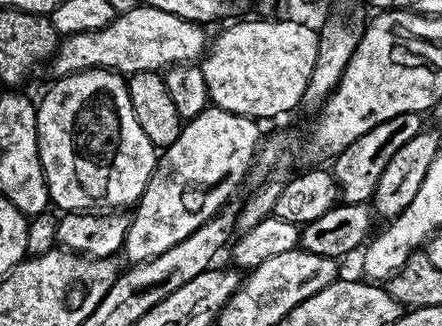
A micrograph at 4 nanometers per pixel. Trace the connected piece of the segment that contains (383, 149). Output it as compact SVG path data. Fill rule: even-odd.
M416 112L396 114L396 118L388 118L388 122L380 122L380 126L372 126L368 134L360 134L352 146L348 146L332 161L334 181L338 184L341 199L348 204L365 204L373 201L376 182L380 182L380 174L384 174L384 166L392 162L392 154L416 138L418 132L423 131L423 117Z

